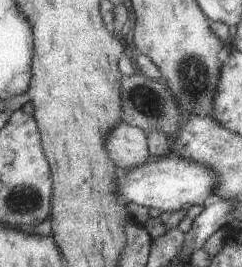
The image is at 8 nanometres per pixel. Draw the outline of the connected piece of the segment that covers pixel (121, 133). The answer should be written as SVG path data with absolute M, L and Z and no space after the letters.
M124 121L110 131L106 147L108 151L112 151L112 159L122 171L144 167L152 159L148 133Z

